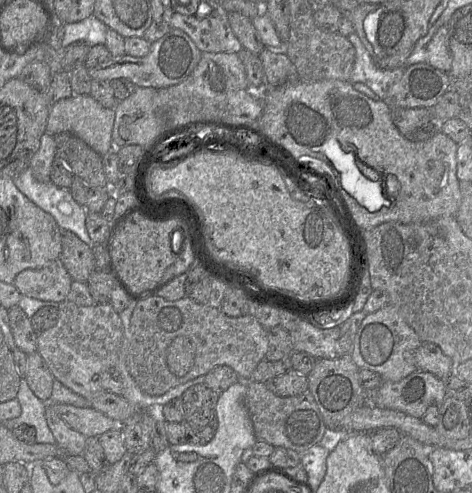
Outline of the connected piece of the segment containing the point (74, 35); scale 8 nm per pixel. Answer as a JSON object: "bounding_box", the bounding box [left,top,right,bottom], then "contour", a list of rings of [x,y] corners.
{"bounding_box":[60,16,107,48],"contour":[[[96,16],[73,23],[63,24],[64,37],[60,41],[60,48],[65,48],[75,42],[83,42],[88,46],[105,45],[107,26]]]}

